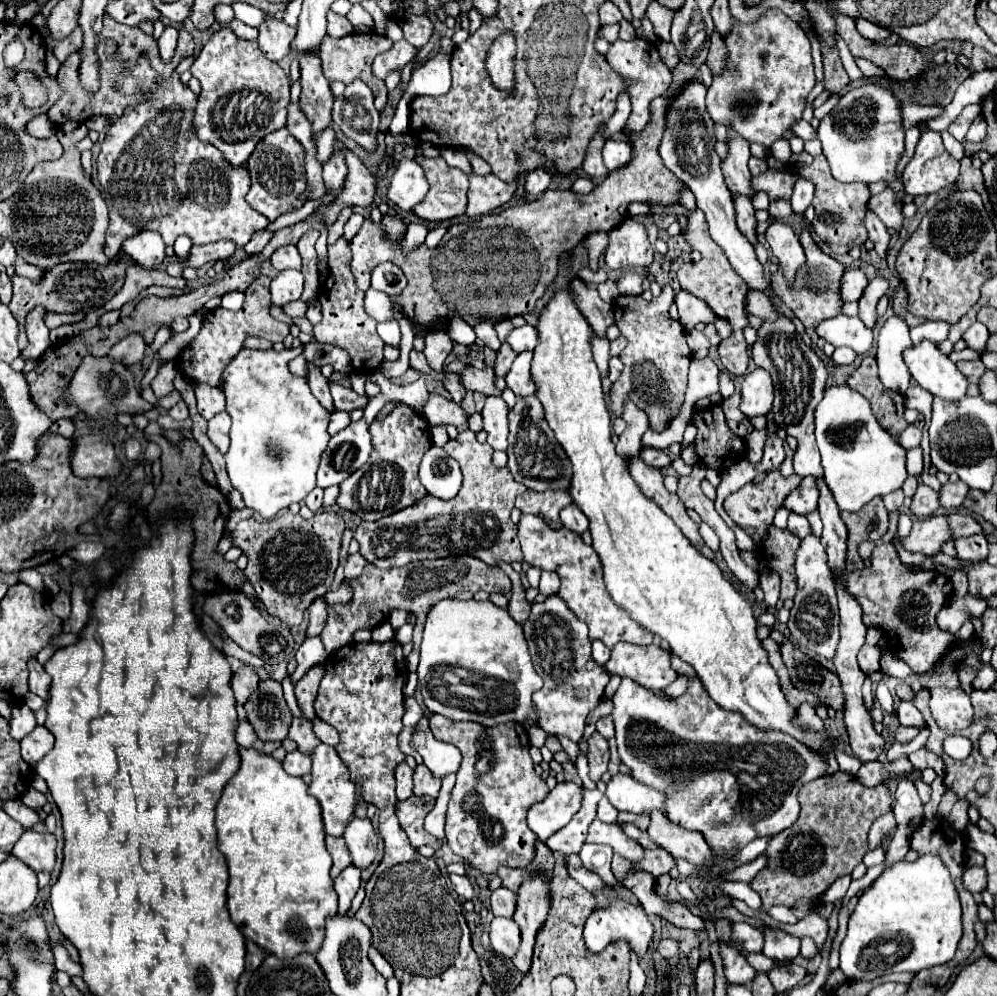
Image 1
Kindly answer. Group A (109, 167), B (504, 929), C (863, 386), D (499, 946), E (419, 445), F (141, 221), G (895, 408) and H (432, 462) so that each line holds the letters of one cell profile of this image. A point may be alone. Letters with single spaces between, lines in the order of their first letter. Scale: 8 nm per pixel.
A F
B D
C G
E
H

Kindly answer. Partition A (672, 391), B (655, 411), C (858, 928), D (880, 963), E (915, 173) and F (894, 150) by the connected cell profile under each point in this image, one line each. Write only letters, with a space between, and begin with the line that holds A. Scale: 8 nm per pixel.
A B
C D
E
F

